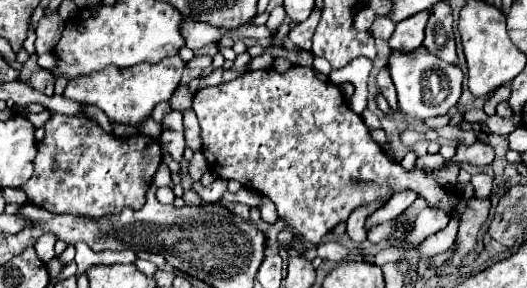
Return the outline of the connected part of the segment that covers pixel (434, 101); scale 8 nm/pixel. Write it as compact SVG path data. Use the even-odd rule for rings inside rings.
M424 45L410 53L398 53L392 51L386 63L390 77L394 81L394 87L398 91L398 105L400 111L406 113L412 119L428 119L438 115L424 115L424 113L442 113L446 115L460 99L462 93L462 69L458 65L446 65L440 61L440 57L434 57L428 53Z

